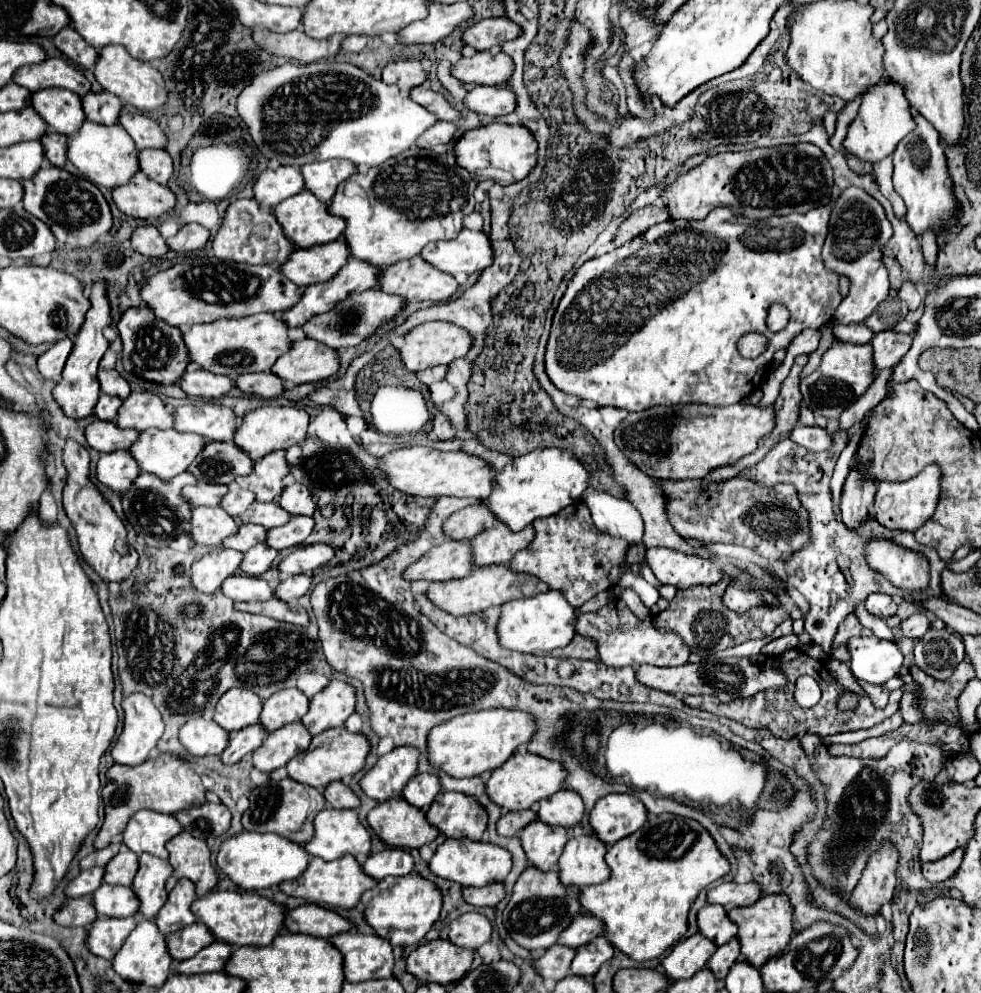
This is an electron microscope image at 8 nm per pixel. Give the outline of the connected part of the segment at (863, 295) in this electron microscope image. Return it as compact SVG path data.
M849 186L839 194L831 210L829 234L821 254L823 266L827 266L827 270L849 278L849 294L839 304L835 312L835 322L861 324L889 296L889 274L883 266L881 248L889 242L891 236L893 228L885 216L883 206L875 198L871 198L863 188Z

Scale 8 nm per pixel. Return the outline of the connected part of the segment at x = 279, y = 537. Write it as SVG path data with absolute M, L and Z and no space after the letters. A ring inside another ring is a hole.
M293 516L285 526L279 526L279 528L271 528L269 530L267 544L271 548L277 548L277 550L299 546L313 532L313 526L315 526L315 520L311 516L307 516L307 518Z

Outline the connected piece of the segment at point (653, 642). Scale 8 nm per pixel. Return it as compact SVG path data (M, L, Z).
M611 600L599 612L579 614L577 634L591 636L593 640L597 640L599 658L603 664L607 664L611 668L639 666L639 664L681 666L681 664L689 662L689 654L691 654L691 650L687 650L687 646L683 646L683 640L677 634L671 634L671 630L661 634L661 630L655 630L653 616L637 618L623 600Z

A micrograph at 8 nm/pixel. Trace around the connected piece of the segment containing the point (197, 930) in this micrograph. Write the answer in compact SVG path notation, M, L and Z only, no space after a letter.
M195 922L187 928L181 928L177 932L173 932L167 940L167 948L169 948L169 954L175 958L175 960L189 960L193 958L199 950L203 950L207 944L213 944L215 938L211 938L211 932Z

